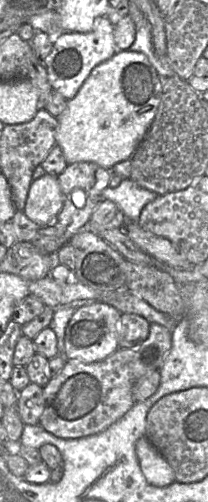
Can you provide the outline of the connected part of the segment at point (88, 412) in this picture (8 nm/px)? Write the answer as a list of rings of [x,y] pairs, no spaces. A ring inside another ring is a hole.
[[[151,323],[148,338],[139,346],[119,348],[103,360],[86,363],[78,359],[67,360],[62,371],[43,387],[43,412],[39,424],[57,437],[74,439],[97,434],[125,415],[135,404],[132,389],[135,382],[145,374],[160,370],[172,346],[172,331]]]

